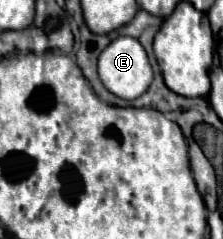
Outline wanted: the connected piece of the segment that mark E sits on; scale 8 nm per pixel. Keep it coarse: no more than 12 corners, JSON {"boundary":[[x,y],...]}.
{"boundary":[[115,38],[99,56],[99,78],[123,100],[153,80],[145,48]]}

